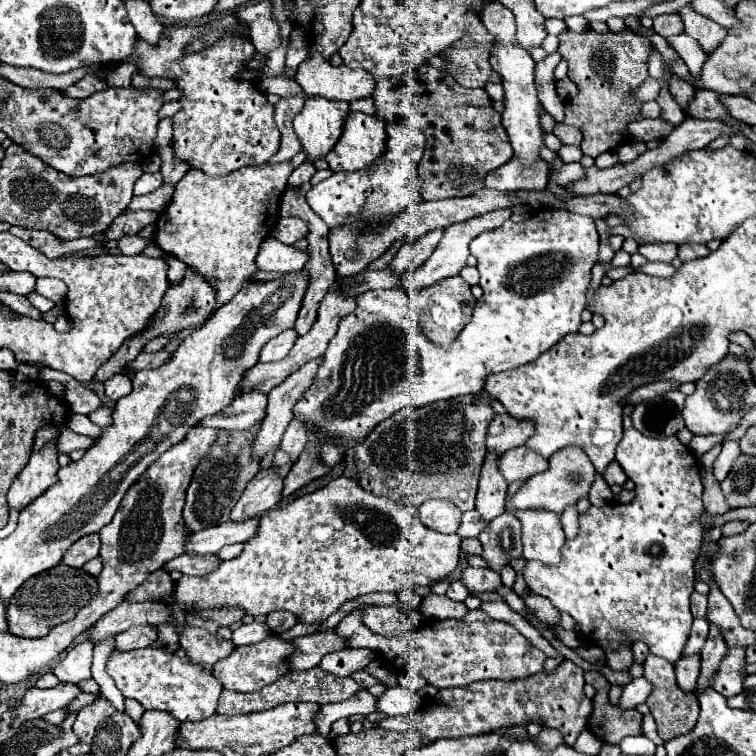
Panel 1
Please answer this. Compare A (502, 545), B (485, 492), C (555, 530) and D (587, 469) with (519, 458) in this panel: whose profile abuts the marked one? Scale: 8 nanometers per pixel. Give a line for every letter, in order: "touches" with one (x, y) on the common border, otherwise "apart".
A: apart
B: touches (500, 471)
C: touches (517, 480)
D: touches (541, 472)

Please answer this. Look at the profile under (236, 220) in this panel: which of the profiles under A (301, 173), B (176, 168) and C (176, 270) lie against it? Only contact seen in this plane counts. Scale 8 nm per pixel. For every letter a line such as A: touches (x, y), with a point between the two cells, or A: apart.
A: touches (289, 175)
B: touches (183, 176)
C: touches (179, 259)

